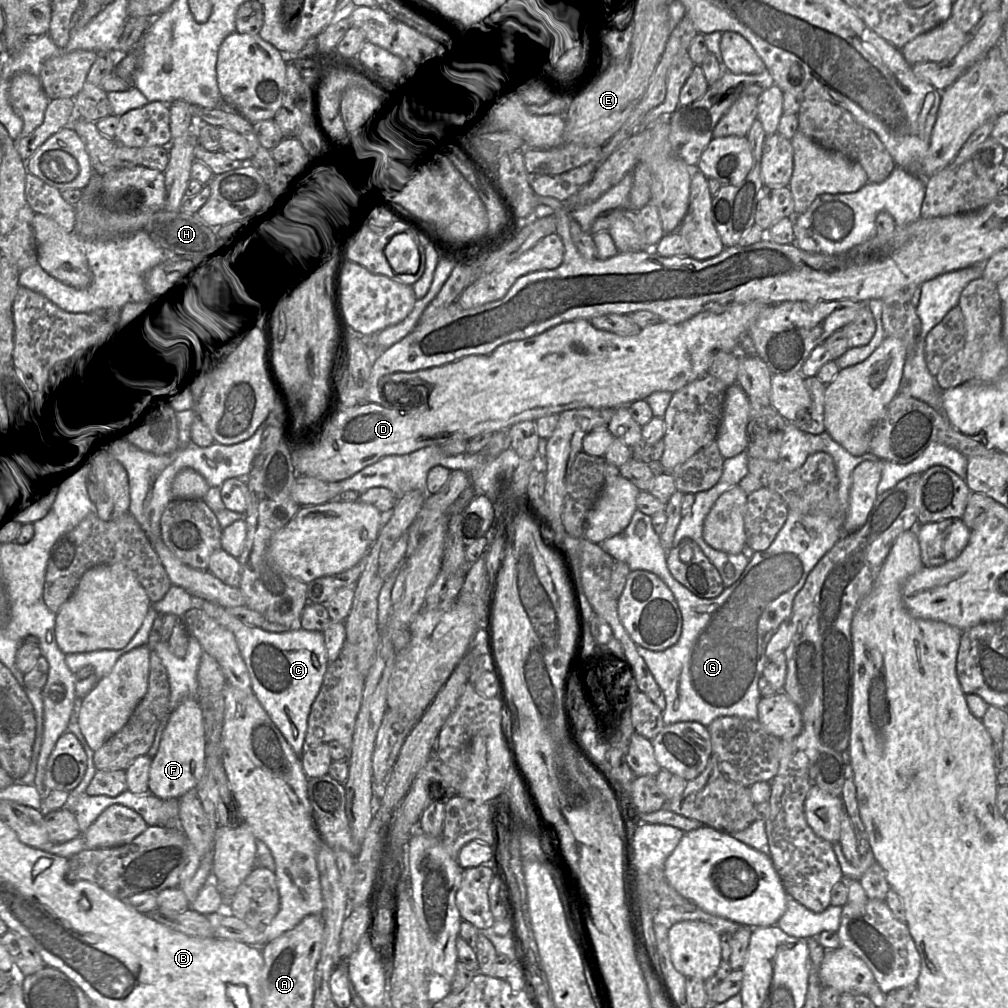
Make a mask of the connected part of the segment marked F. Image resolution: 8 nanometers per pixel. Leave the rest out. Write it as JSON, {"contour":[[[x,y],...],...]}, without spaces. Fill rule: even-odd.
{"contour":[[[186,699],[171,711],[149,773],[149,792],[160,799],[179,799],[191,790],[204,775],[206,767],[205,725],[197,699]]]}

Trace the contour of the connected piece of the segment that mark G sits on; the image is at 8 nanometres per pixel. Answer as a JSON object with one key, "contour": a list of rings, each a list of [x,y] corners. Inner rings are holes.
{"contour":[[[826,431],[821,434],[810,434],[806,433],[808,443],[809,443],[809,455],[816,453],[816,452],[825,452],[832,456],[837,476],[839,479],[838,484],[838,502],[836,504],[836,511],[835,513],[818,513],[818,514],[804,514],[796,510],[790,510],[788,511],[788,517],[773,540],[773,542],[770,544],[770,546],[761,551],[754,552],[754,555],[750,559],[748,565],[745,567],[744,571],[742,572],[741,576],[738,578],[738,580],[732,584],[730,587],[725,588],[724,591],[716,598],[711,599],[705,599],[700,598],[693,594],[690,590],[688,590],[685,586],[683,586],[681,583],[679,583],[670,573],[668,567],[667,567],[667,550],[662,545],[660,541],[660,536],[655,532],[653,525],[652,525],[652,518],[649,515],[644,514],[640,510],[636,510],[631,518],[630,523],[628,526],[619,534],[612,536],[611,538],[606,539],[600,544],[601,548],[608,554],[610,554],[616,562],[625,562],[630,567],[631,571],[633,570],[646,570],[649,572],[654,573],[657,575],[673,592],[674,597],[677,601],[677,604],[679,606],[679,609],[681,611],[682,616],[682,630],[681,635],[678,639],[678,641],[672,645],[671,647],[662,650],[662,651],[653,651],[649,650],[647,648],[644,648],[642,646],[637,645],[637,652],[638,654],[643,658],[646,665],[648,666],[650,672],[652,673],[656,683],[660,687],[661,691],[664,694],[666,707],[663,710],[662,718],[665,725],[671,725],[676,722],[687,722],[687,721],[696,721],[702,724],[703,726],[707,727],[714,719],[718,717],[723,716],[736,716],[748,720],[757,720],[758,718],[758,703],[760,699],[762,698],[759,689],[758,689],[758,681],[762,676],[762,672],[765,666],[765,663],[767,661],[767,656],[765,654],[765,650],[767,647],[767,644],[769,643],[772,636],[777,631],[780,624],[784,621],[789,620],[791,613],[792,613],[792,605],[795,595],[798,593],[798,591],[803,587],[803,585],[806,582],[806,579],[810,573],[810,571],[814,568],[814,566],[818,563],[818,561],[840,540],[840,538],[844,535],[842,531],[842,524],[845,519],[845,514],[848,509],[849,505],[849,493],[850,488],[852,484],[852,473],[854,469],[862,462],[869,461],[869,460],[878,460],[874,454],[871,452],[867,452],[862,456],[854,456],[850,454],[848,451],[846,451],[839,443],[837,443]],[[643,521],[645,522],[646,529],[645,533],[643,535],[638,535],[636,533],[636,525],[638,522]]]}

